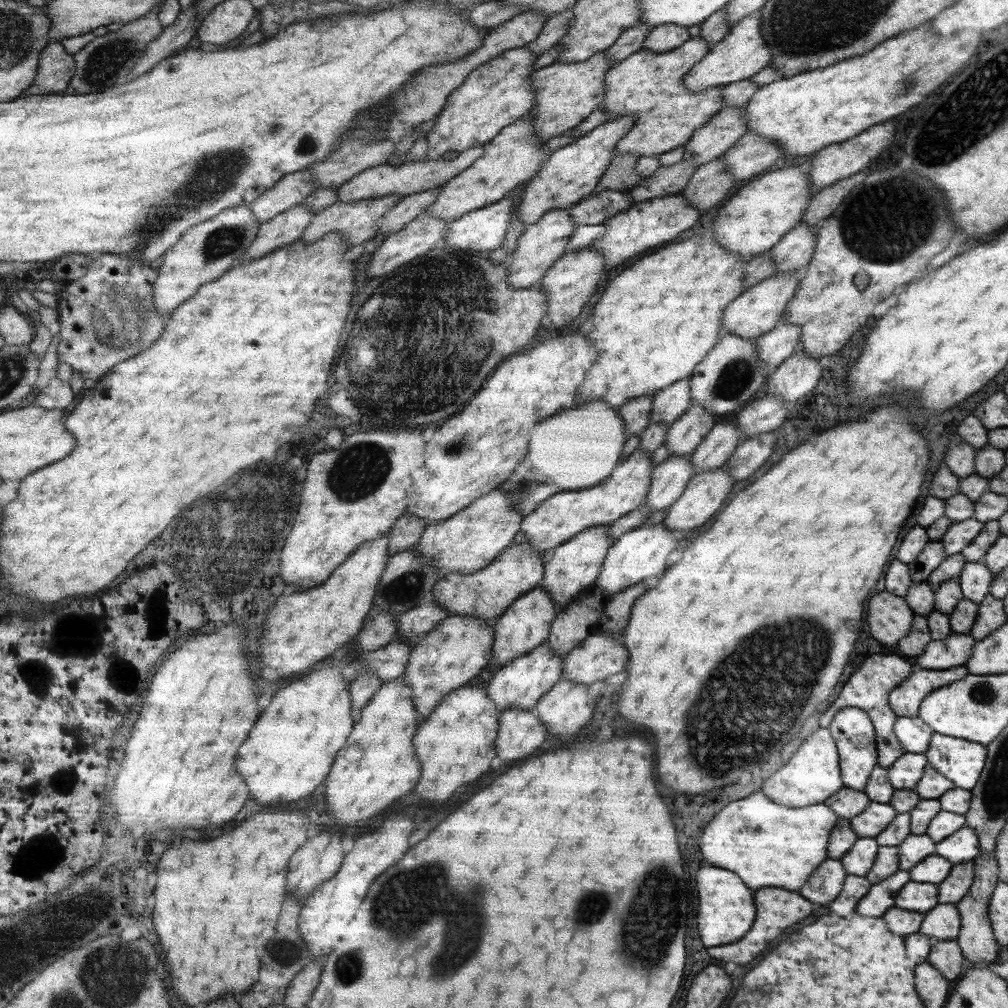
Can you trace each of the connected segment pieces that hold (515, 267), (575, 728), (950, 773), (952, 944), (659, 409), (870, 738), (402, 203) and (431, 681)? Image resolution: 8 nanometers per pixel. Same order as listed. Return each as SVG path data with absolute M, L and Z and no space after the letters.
M556 210L548 212L536 224L529 224L525 227L525 232L518 236L518 247L513 252L514 259L508 268L508 284L512 288L530 288L542 282L548 268L552 267L558 259L563 258L566 243L576 229L576 225L570 219L568 210Z
M561 678L535 706L534 712L550 736L574 740L592 718L596 700L590 700L589 686L577 683Z
M933 733L925 756L956 787L971 791L983 774L987 754L987 746L982 744Z
M956 940L934 941L927 961L940 970L948 980L958 980L963 975L962 960L965 956Z
M680 380L670 387L658 391L652 405L651 424L672 424L685 414L692 406L690 380Z
M846 707L832 719L829 728L835 737L840 758L840 770L843 782L848 788L863 792L871 778L872 771L879 764L878 738L875 736L875 725L861 708Z
M432 188L432 190L424 190L424 192L416 192L409 194L398 201L398 205L394 206L378 223L378 235L391 234L402 230L413 219L416 219L425 209L434 203L438 193L442 188Z
M448 616L439 624L435 630L428 632L426 637L414 645L410 660L405 668L405 674L408 676L406 685L412 691L412 700L416 704L416 712L420 713L422 718L426 719L443 698L461 687L467 686L475 676L480 674L488 664L492 662L492 645L494 645L495 629L493 622L483 622L468 616Z

